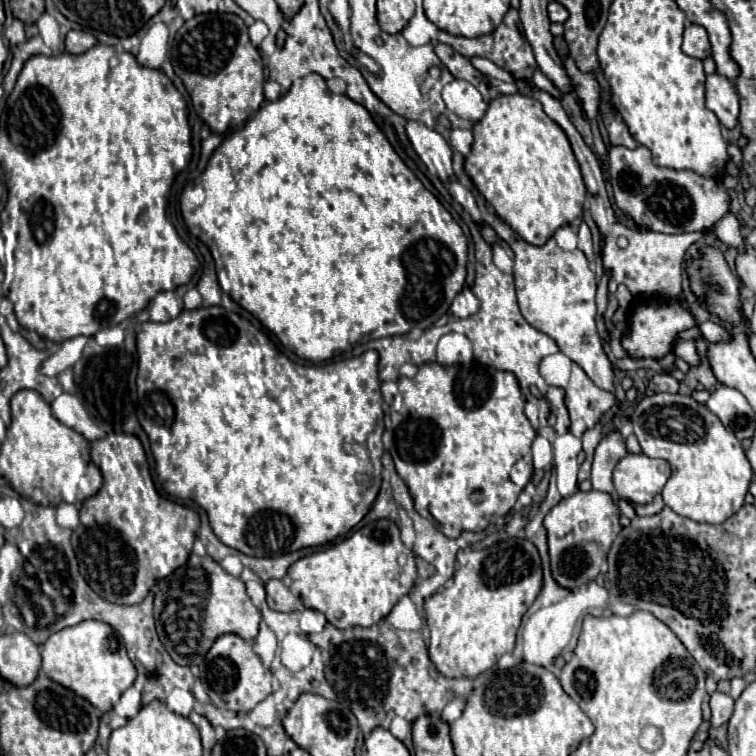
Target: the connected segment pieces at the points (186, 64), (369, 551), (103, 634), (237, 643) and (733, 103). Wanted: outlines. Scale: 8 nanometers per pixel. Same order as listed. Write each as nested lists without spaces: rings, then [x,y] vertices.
[[[206,13],[186,21],[174,35],[170,61],[190,93],[194,111],[214,133],[240,129],[264,101],[264,63],[238,15]]]
[[[380,519],[322,551],[298,559],[290,565],[285,582],[304,607],[324,613],[334,627],[370,627],[380,623],[416,583],[416,563],[414,553],[402,543],[398,525]]]
[[[82,621],[50,635],[42,645],[42,669],[52,681],[88,699],[102,713],[110,711],[136,679],[136,669],[128,659],[124,641],[102,621]]]
[[[222,635],[206,655],[206,691],[216,707],[248,713],[272,693],[272,673],[262,665],[248,641],[238,635]]]
[[[718,73],[706,75],[706,107],[714,111],[720,123],[726,125],[728,129],[732,129],[738,123],[738,111],[740,111],[738,101],[740,99],[732,81],[728,81]]]

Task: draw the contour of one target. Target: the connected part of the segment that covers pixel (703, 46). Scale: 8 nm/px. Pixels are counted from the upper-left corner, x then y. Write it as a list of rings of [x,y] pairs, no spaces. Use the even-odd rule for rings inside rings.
[[[688,25],[684,29],[684,43],[682,43],[682,51],[690,57],[696,59],[706,59],[710,55],[710,41],[708,41],[708,33],[704,27],[700,25]]]

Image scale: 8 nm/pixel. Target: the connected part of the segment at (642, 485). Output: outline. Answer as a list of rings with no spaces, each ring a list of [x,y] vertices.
[[[644,453],[626,455],[614,469],[614,491],[632,505],[646,505],[662,491],[670,477],[670,465],[664,459],[652,459]]]

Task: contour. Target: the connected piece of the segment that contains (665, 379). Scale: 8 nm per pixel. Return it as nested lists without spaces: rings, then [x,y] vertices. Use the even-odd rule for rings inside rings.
[[[656,373],[656,375],[650,379],[648,387],[650,387],[654,393],[658,393],[658,391],[678,393],[678,381],[676,381],[672,375],[668,375],[668,373]]]

